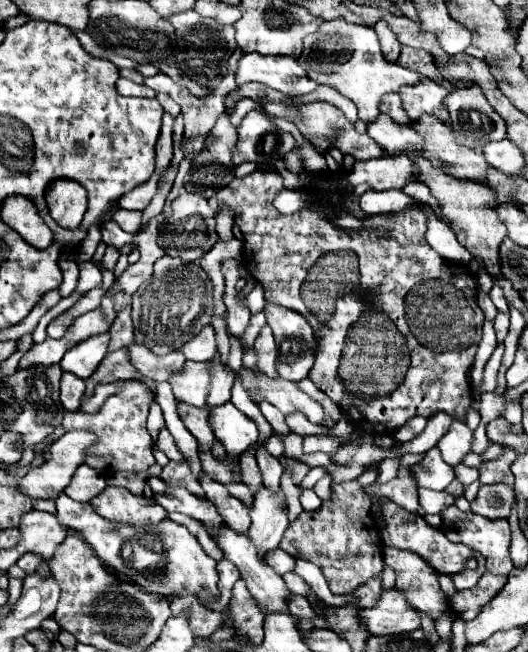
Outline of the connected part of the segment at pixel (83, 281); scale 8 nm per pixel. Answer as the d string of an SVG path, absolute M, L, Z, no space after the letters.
M84 261L84 263L80 265L80 277L78 277L76 291L86 293L86 291L90 291L92 287L98 287L100 281L102 281L102 275L100 275L98 267L96 267L92 261Z

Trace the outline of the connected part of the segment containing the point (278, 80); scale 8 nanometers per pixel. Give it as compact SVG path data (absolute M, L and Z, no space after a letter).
M248 53L240 59L236 71L236 83L258 81L276 91L282 91L288 97L298 97L312 91L312 79L304 75L296 57L264 57L256 53Z

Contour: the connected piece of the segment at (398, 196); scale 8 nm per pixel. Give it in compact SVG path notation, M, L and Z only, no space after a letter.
M390 189L390 191L366 191L360 195L360 207L368 215L378 215L378 213L392 213L392 211L402 211L406 207L420 205L414 201L410 195L406 195L400 189Z

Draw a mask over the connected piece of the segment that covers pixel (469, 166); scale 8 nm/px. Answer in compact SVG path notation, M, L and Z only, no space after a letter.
M424 115L420 123L414 125L416 131L424 137L424 145L418 149L434 165L440 165L446 173L458 179L472 179L484 183L484 171L490 169L482 153L476 153L468 147L456 143L452 127L438 121L436 117Z

